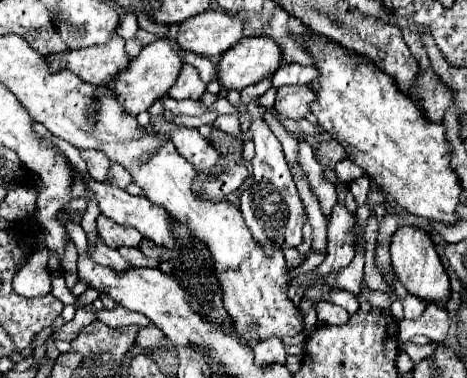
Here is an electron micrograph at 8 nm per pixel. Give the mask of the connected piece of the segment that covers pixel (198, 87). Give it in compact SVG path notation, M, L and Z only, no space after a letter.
M182 65L182 71L168 91L168 97L172 99L200 99L200 95L206 91L206 83L200 79L198 69L192 65Z

